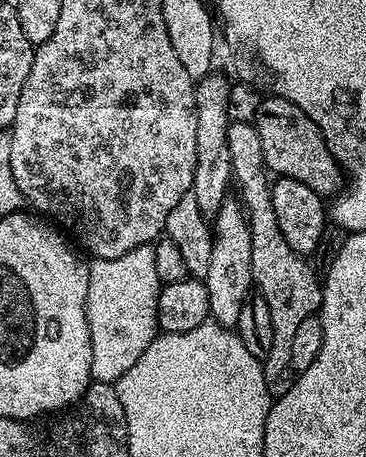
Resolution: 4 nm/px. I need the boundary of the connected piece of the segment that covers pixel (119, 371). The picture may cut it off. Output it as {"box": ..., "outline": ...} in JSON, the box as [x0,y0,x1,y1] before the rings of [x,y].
{"box":[87,245,161,383],"outline":[[[154,245],[138,246],[133,252],[116,258],[97,258],[89,265],[89,296],[87,297],[87,319],[89,320],[89,340],[91,341],[91,376],[97,382],[116,383],[137,360],[141,352],[157,336],[157,300],[161,283],[157,276],[157,263],[154,260]]]}

